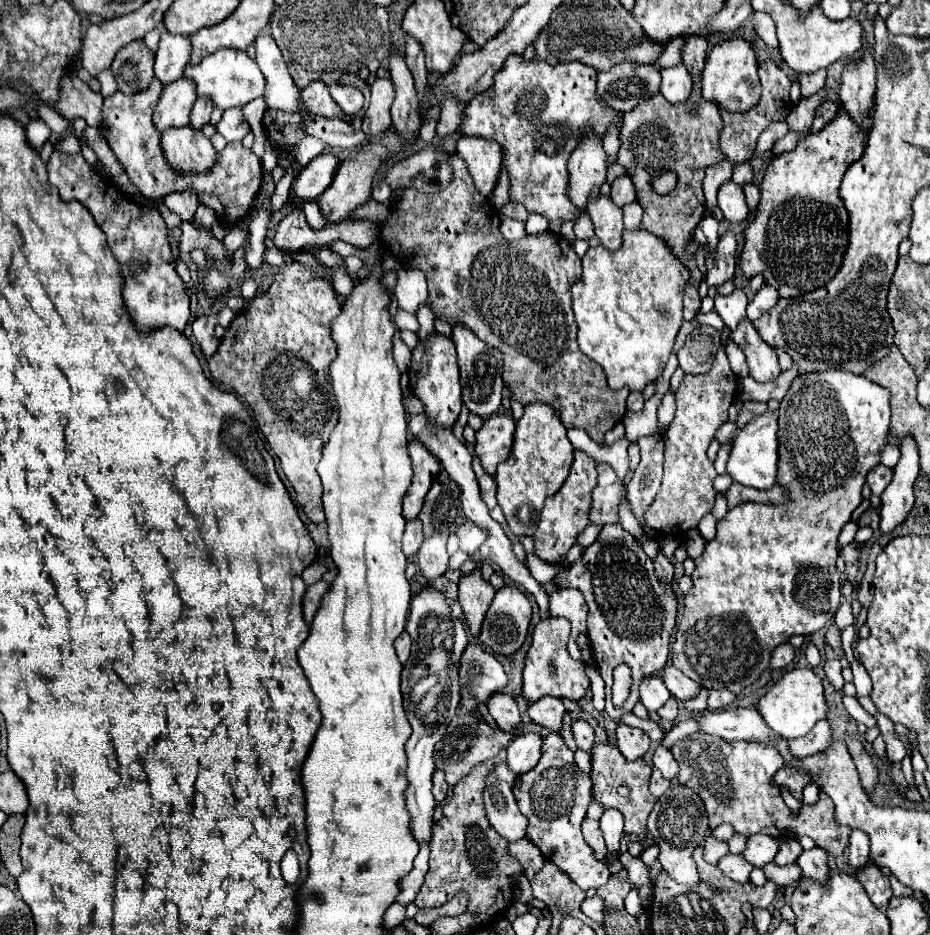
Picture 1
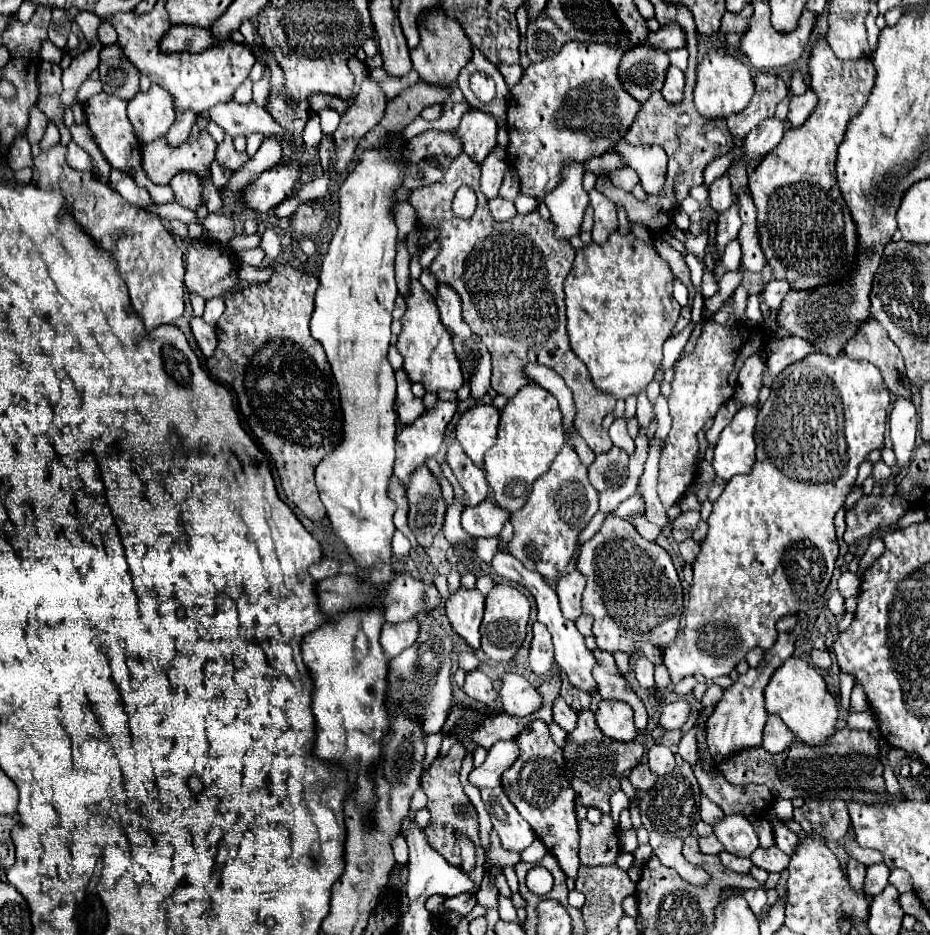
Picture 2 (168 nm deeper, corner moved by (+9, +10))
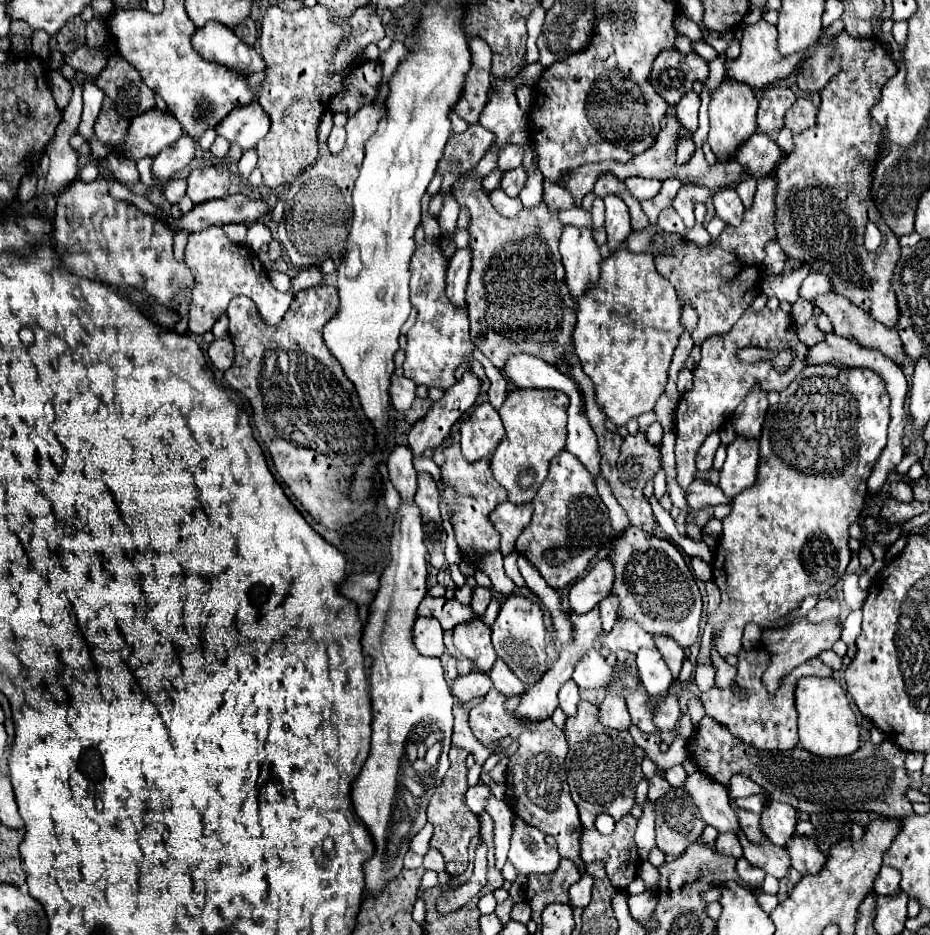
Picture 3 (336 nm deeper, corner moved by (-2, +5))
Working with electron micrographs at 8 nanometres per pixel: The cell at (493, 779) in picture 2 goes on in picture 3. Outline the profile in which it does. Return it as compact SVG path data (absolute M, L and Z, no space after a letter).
M476 785L476 787L470 787L466 791L466 805L470 807L470 811L474 815L480 815L484 811L484 805L490 799L490 795L492 795L492 785Z

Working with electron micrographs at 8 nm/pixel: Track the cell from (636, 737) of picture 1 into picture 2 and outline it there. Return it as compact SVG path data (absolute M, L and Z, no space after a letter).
M601 700L595 716L597 716L597 726L609 738L629 742L637 736L637 728L633 724L633 710L627 702Z

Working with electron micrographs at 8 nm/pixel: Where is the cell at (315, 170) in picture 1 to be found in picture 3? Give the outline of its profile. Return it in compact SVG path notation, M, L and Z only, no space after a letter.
M242 193L226 195L222 199L206 201L194 205L194 209L180 219L168 219L170 229L186 229L190 233L202 231L210 225L226 225L226 223L254 223L268 213L270 205L266 199L246 197Z

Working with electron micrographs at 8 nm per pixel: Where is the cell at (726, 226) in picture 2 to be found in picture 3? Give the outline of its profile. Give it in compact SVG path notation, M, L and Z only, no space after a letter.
M746 177L744 181L740 181L740 183L736 185L736 191L738 191L738 195L740 195L740 199L742 199L744 207L748 209L748 207L750 207L750 203L752 203L752 199L754 199L756 179L754 179L754 177Z

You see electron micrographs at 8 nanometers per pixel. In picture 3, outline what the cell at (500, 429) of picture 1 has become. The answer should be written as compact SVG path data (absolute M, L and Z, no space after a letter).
M490 403L478 405L468 421L460 427L462 455L468 461L490 457L496 451L500 439L504 439L504 425L498 411Z

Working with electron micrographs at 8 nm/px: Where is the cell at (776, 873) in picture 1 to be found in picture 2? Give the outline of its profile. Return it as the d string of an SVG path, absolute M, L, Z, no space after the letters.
M777 846L771 848L757 848L751 854L751 862L767 872L783 872L789 866L789 856L781 850L777 850Z

